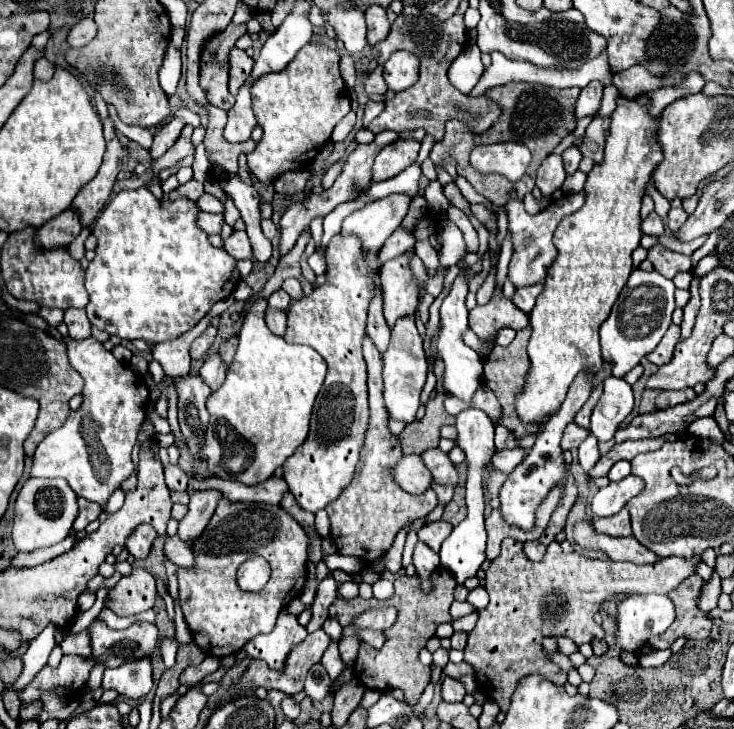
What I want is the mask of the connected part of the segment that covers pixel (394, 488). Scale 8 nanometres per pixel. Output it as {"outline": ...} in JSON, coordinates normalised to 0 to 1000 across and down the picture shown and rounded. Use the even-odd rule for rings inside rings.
{"outline":[[[495,464],[495,488],[500,497],[500,529],[503,529],[503,587],[497,595],[497,609],[492,615],[492,628],[484,642],[481,658],[467,672],[467,678],[451,689],[443,700],[448,702],[451,713],[451,735],[459,746],[462,760],[470,763],[486,763],[495,771],[508,771],[519,765],[535,746],[538,733],[557,716],[582,708],[597,686],[593,675],[586,669],[583,678],[563,680],[549,675],[535,658],[533,658],[533,642],[538,634],[549,626],[546,612],[541,601],[530,593],[527,579],[530,568],[522,554],[522,521],[519,521],[519,486],[511,480],[511,472],[505,464]]]}

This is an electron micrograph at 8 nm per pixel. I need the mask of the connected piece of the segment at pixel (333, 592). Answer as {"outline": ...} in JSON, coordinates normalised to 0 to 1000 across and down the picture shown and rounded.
{"outline":[[[448,785],[448,790],[443,796],[437,796],[435,804],[432,804],[432,815],[429,815],[429,823],[426,823],[426,831],[424,831],[426,848],[418,856],[421,867],[429,867],[446,850],[446,845],[448,845],[446,834],[456,823],[456,818],[459,818],[459,798],[456,798],[456,793]]]}

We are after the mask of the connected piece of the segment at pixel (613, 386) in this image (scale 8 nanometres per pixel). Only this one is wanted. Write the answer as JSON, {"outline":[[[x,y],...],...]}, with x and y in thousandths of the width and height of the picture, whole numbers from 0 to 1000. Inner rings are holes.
{"outline":[[[830,516],[824,535],[805,568],[805,595],[813,604],[832,604],[843,582],[857,571],[864,558],[860,528],[846,519]]]}

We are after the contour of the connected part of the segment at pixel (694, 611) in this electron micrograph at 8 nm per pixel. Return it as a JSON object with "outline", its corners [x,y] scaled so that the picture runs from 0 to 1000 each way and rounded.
{"outline":[[[944,787],[941,793],[933,793],[920,809],[914,809],[911,820],[920,829],[922,848],[909,861],[909,867],[903,867],[901,872],[892,872],[892,875],[884,878],[884,883],[892,892],[911,889],[925,872],[936,872],[939,878],[958,878],[958,875],[966,872],[971,853],[947,829],[955,804],[958,804],[955,790]]]}

